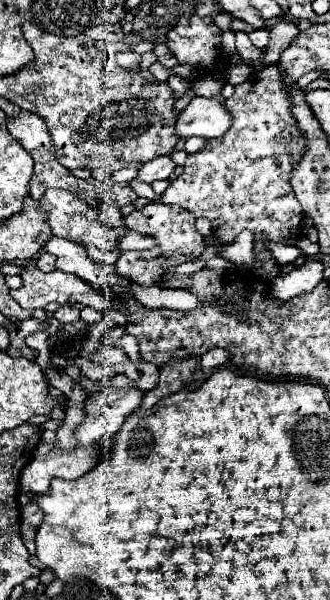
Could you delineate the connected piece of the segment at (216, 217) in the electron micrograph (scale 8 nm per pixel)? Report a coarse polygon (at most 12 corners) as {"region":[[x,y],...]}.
{"region":[[279,67],[223,105],[231,129],[187,157],[161,201],[227,245],[297,245],[289,185],[305,135]]}

